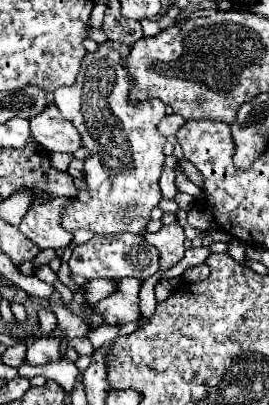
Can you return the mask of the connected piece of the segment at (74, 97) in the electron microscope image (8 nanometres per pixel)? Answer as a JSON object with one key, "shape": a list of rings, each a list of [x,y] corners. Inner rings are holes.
{"shape":[[[115,41],[99,43],[95,53],[87,53],[83,57],[83,65],[79,69],[77,81],[73,87],[59,87],[55,95],[55,105],[65,119],[69,119],[81,135],[81,145],[89,149],[91,157],[85,163],[85,183],[89,201],[83,203],[79,199],[71,199],[71,203],[63,209],[61,225],[67,231],[85,229],[95,235],[119,235],[119,233],[141,233],[141,229],[149,223],[149,213],[155,205],[159,205],[159,175],[163,169],[163,145],[165,137],[159,135],[157,123],[165,117],[163,101],[131,101],[129,91],[133,87],[133,77],[127,69],[129,45],[115,45]]]}

